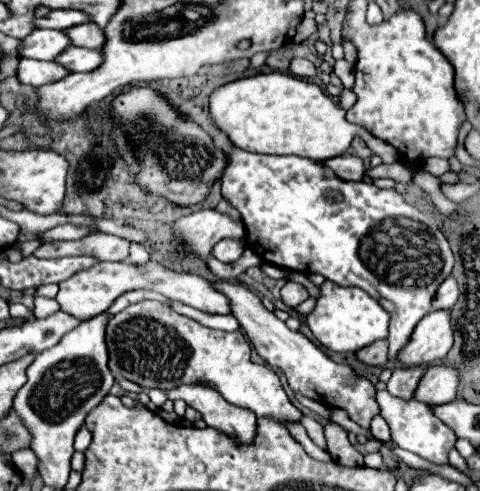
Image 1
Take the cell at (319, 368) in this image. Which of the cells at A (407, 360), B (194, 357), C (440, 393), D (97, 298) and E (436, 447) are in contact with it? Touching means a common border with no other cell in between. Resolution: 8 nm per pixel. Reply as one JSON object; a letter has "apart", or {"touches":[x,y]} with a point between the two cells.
{"A":"apart","B":{"touches":[246,338]},"C":"apart","D":{"touches":[224,294]},"E":{"touches":[377,403]}}

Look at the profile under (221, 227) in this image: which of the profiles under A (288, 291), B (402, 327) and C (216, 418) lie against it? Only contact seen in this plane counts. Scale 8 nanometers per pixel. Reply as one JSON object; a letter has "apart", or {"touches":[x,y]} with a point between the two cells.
{"A":"apart","B":{"touches":[245,232]},"C":"apart"}

